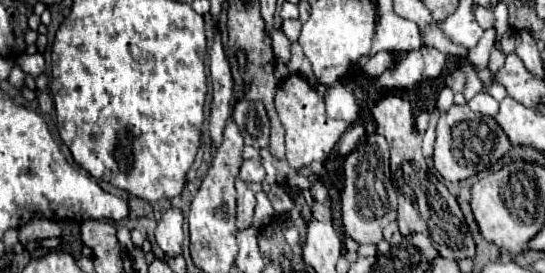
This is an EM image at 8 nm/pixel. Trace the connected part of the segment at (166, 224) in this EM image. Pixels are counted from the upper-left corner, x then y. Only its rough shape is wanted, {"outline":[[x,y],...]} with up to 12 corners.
{"outline":[[169,208],[155,230],[167,256],[179,256],[183,214]]}

